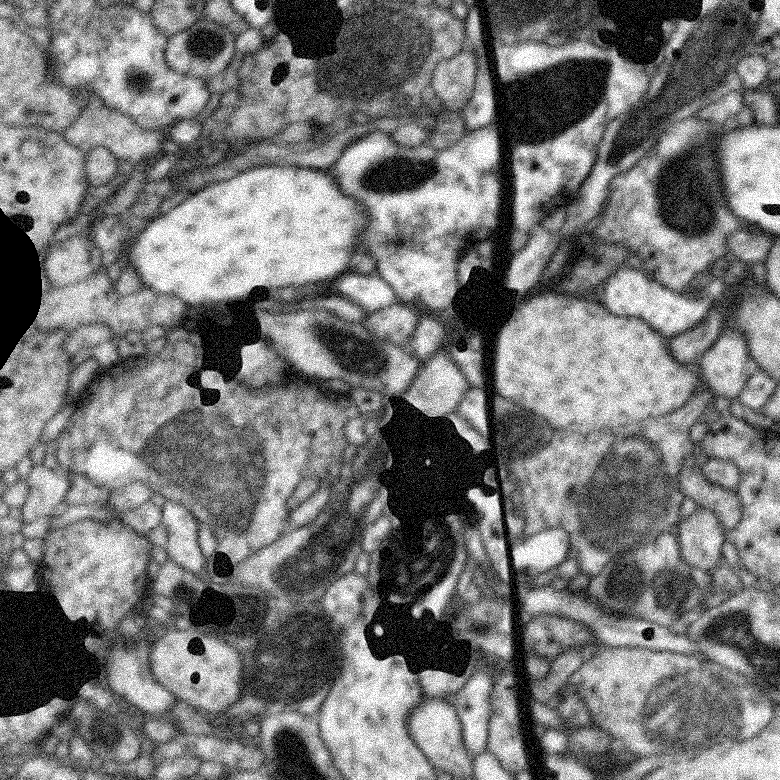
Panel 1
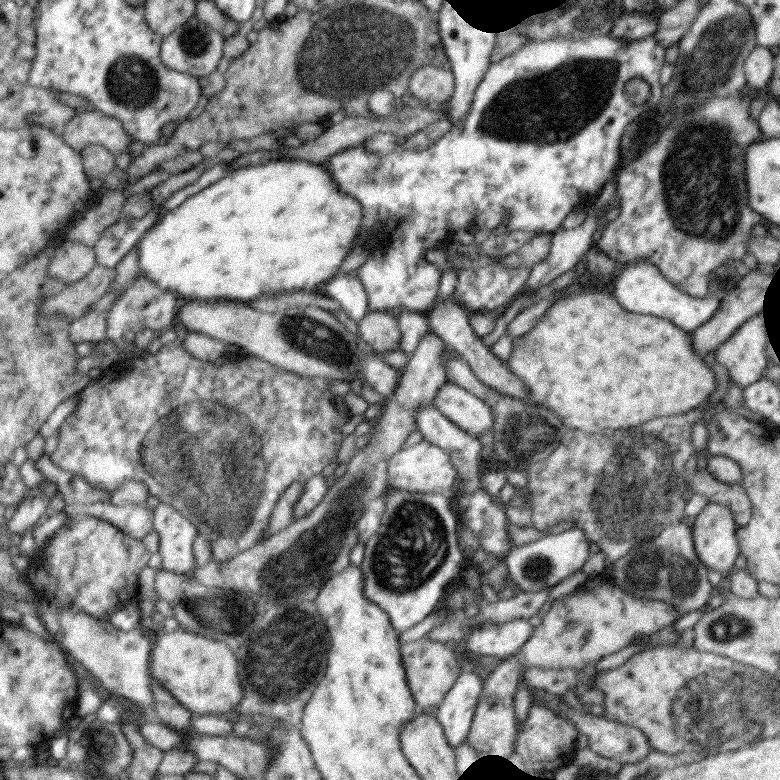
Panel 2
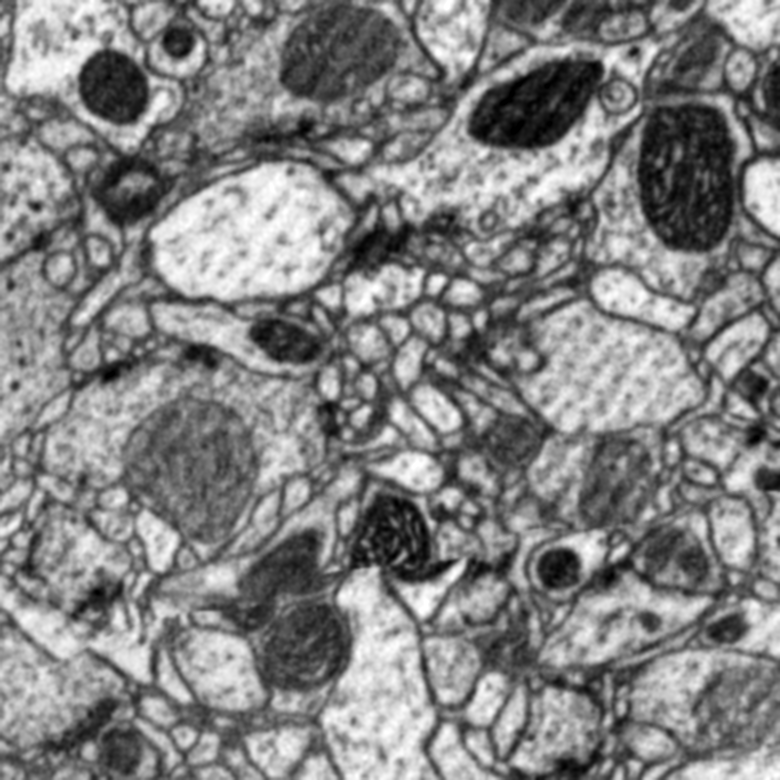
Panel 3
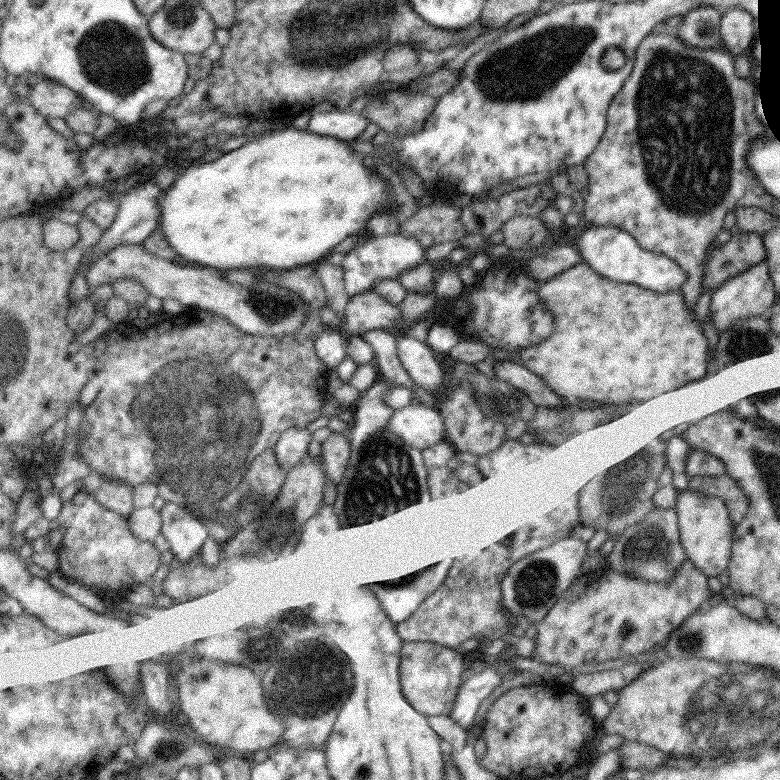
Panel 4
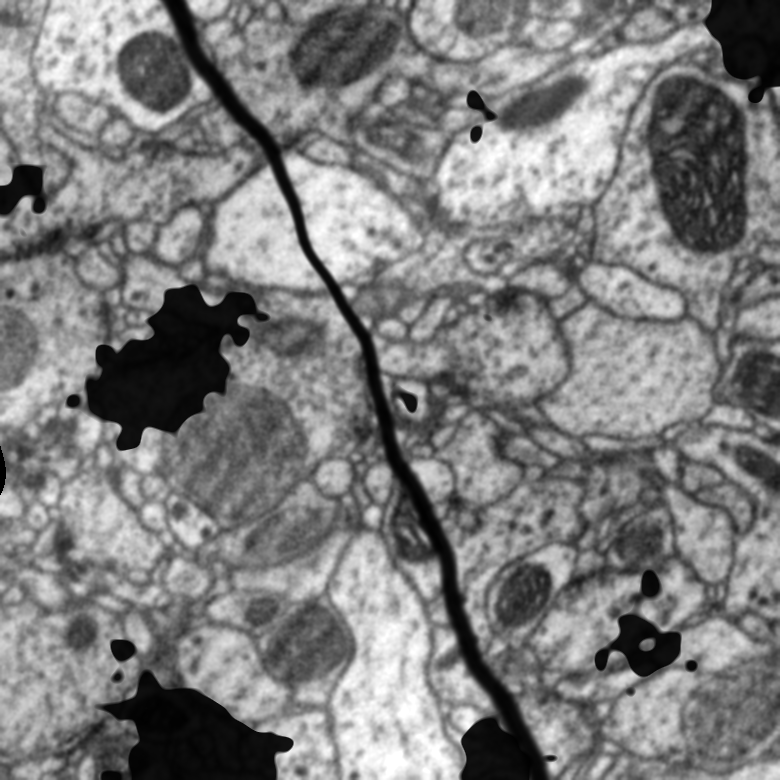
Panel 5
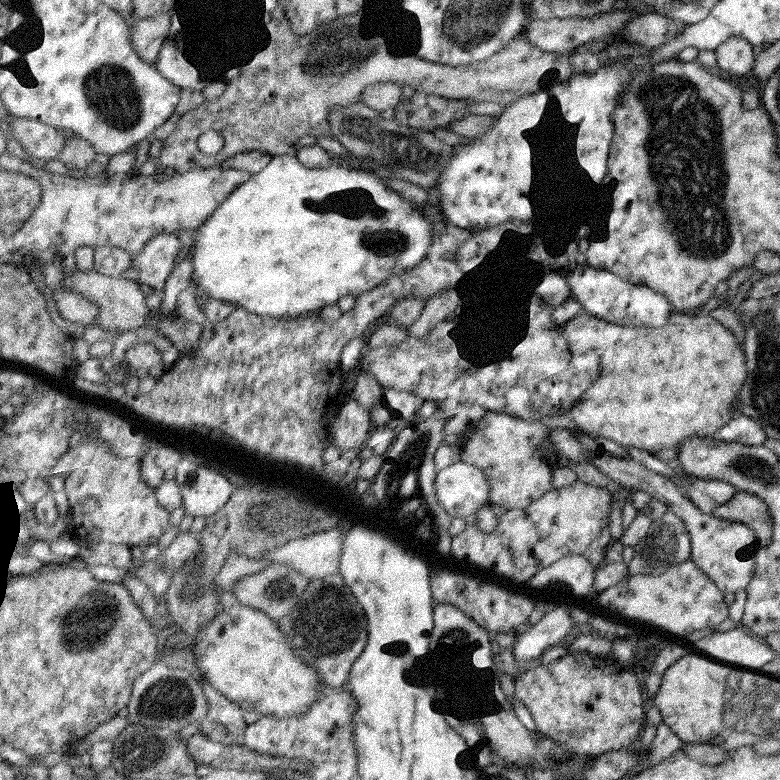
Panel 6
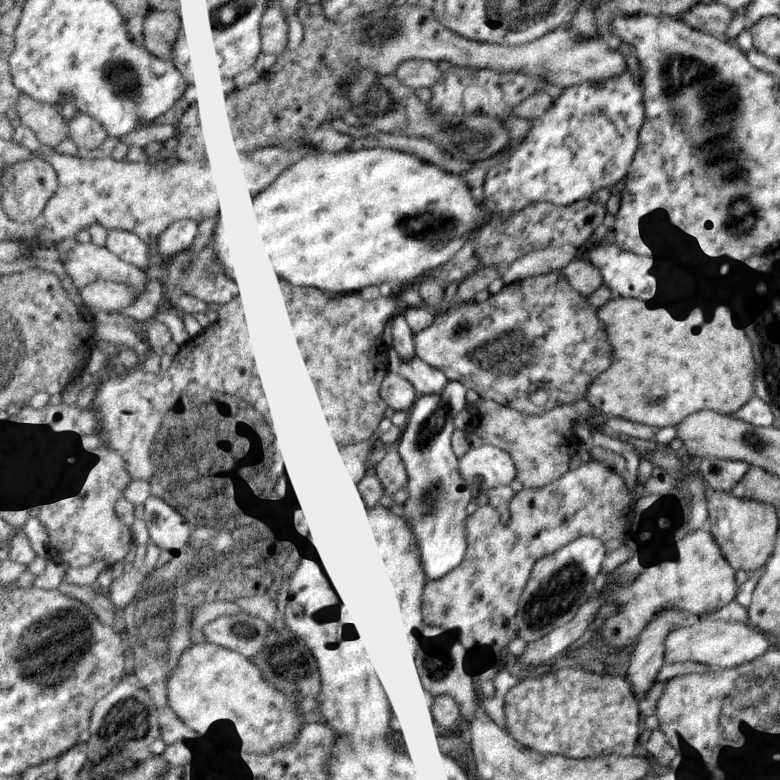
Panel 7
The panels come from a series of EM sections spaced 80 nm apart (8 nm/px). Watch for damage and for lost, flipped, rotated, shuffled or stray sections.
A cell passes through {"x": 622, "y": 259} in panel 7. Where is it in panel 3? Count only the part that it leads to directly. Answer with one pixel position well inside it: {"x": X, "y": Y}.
{"x": 618, "y": 291}

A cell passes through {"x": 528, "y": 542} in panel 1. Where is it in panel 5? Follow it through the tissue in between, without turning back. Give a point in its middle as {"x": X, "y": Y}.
{"x": 519, "y": 596}

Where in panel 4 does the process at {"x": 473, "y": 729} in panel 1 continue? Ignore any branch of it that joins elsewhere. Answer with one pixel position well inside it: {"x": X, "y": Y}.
{"x": 476, "y": 688}

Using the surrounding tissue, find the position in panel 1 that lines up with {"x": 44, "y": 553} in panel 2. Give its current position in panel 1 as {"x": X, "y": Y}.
{"x": 48, "y": 553}

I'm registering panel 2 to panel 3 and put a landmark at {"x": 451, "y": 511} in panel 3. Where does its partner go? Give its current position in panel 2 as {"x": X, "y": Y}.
{"x": 469, "y": 507}

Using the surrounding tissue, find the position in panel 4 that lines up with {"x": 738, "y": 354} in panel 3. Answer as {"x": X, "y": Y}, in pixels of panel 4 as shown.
{"x": 736, "y": 319}

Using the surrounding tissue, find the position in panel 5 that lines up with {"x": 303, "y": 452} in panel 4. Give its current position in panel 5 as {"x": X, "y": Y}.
{"x": 344, "y": 483}

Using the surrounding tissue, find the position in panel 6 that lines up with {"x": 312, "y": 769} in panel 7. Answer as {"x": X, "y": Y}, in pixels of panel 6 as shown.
{"x": 357, "y": 742}

